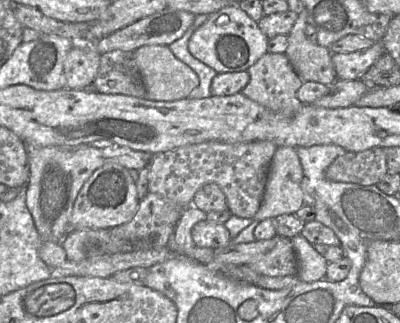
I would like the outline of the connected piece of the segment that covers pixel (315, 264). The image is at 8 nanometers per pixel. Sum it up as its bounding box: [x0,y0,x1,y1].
[291,236,328,283]

